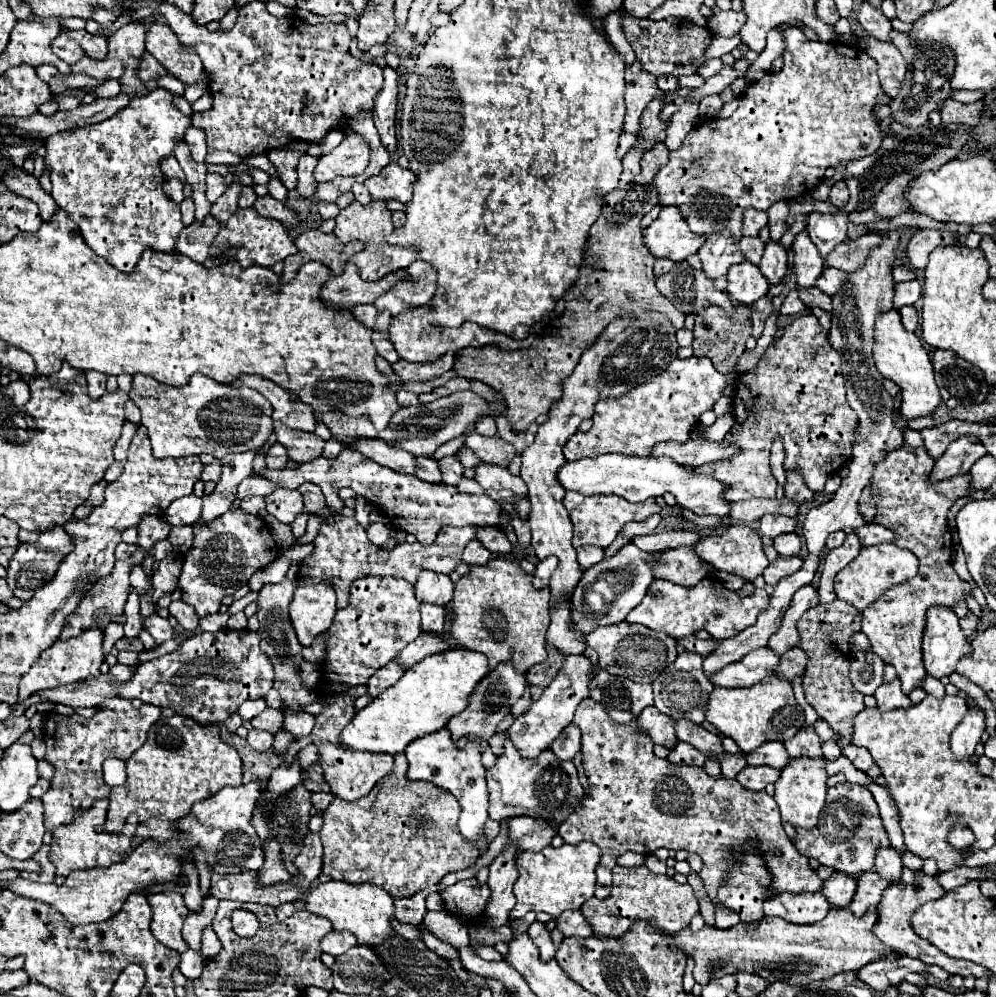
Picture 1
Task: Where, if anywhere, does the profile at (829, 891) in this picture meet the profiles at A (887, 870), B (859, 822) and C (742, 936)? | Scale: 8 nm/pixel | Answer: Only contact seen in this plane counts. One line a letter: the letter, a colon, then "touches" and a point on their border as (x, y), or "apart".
A: apart
B: touches (845, 872)
C: touches (839, 906)

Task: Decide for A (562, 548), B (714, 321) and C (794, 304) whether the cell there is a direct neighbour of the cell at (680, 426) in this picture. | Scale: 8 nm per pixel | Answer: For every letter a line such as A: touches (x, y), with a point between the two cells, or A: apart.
A: touches (632, 389)
B: touches (713, 363)
C: apart

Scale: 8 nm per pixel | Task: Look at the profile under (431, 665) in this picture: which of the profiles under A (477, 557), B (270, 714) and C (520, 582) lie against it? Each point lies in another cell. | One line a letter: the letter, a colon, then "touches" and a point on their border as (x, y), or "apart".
A: apart
B: apart
C: touches (475, 651)

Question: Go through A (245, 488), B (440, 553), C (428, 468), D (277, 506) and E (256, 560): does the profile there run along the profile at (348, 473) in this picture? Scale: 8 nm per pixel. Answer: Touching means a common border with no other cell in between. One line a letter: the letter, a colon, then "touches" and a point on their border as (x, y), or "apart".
A: touches (268, 479)
B: touches (449, 525)
C: touches (425, 480)
D: touches (287, 488)
E: apart

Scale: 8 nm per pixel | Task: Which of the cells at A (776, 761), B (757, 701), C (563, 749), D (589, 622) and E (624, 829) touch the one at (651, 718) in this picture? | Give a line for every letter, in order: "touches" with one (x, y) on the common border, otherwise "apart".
A: apart
B: apart
C: apart
D: apart
E: touches (643, 733)

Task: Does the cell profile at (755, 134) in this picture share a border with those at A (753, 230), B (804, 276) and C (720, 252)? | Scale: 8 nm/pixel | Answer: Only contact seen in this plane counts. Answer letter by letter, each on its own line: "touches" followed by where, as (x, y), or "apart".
A: touches (743, 217)
B: apart
C: touches (721, 232)

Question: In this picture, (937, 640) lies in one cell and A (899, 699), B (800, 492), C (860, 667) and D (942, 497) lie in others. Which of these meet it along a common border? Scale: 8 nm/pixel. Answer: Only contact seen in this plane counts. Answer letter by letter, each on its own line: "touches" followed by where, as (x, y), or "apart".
A: apart
B: apart
C: apart
D: touches (923, 630)

